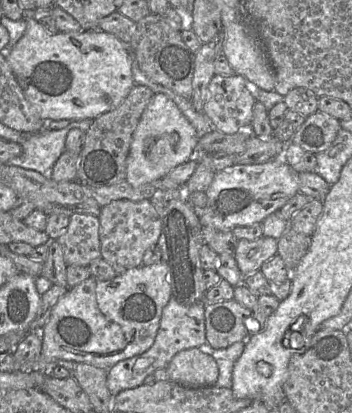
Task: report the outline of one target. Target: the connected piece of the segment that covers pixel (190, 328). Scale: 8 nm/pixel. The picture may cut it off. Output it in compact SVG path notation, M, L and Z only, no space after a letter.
M170 298L162 309L155 340L152 346L145 352L128 359L121 360L107 369L106 383L111 395L132 389L143 384L146 376L160 368L166 368L171 359L180 351L199 348L206 344L205 337L205 301L199 301L186 306L179 304L174 298Z

